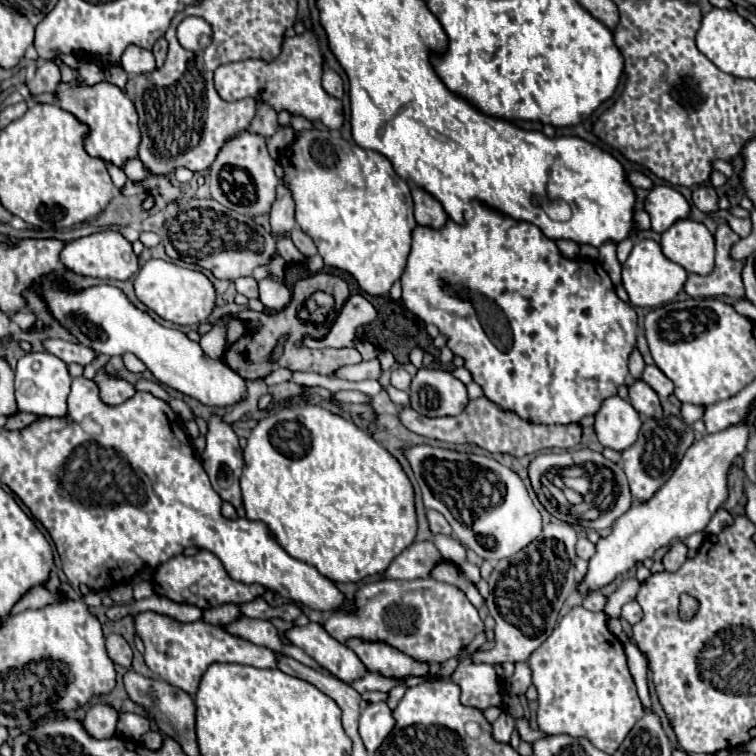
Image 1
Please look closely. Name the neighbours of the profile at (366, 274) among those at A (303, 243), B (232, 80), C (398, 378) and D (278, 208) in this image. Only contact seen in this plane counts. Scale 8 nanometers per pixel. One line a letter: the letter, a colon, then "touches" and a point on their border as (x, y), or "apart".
A: touches (309, 236)
B: touches (327, 129)
C: apart
D: touches (292, 199)

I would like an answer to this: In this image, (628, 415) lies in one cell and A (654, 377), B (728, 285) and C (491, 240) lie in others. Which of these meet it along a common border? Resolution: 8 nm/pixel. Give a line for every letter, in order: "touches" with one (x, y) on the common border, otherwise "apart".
A: apart
B: apart
C: touches (603, 401)

